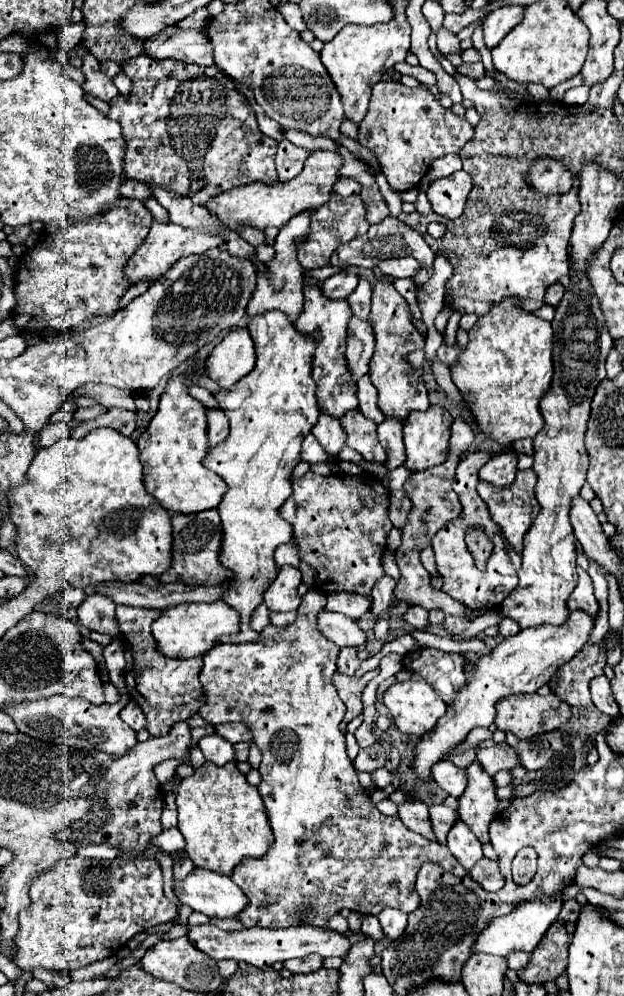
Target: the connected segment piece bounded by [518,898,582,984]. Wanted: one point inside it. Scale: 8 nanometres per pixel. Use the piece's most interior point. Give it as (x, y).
(548, 961)

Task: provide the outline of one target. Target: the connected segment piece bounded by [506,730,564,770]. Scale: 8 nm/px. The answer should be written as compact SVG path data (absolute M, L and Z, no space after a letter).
M558 730L536 736L534 740L518 740L516 736L506 734L506 744L510 744L516 750L518 762L526 770L540 770L554 752L564 748L562 734Z

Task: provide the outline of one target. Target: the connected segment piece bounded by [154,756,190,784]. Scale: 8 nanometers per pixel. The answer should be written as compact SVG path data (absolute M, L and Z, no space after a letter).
M190 756L178 758L178 760L176 760L176 758L170 758L170 760L164 760L164 762L156 764L156 766L154 766L154 774L156 774L158 782L160 782L160 784L166 784L168 780L172 780L172 778L176 776L176 768L178 768L180 764L190 764Z

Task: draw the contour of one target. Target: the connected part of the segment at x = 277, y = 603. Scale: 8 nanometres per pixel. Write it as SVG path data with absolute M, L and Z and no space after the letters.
M292 566L280 568L278 578L272 580L272 584L264 592L264 604L270 612L288 612L296 610L300 604L300 596L296 592L300 584L300 572Z

